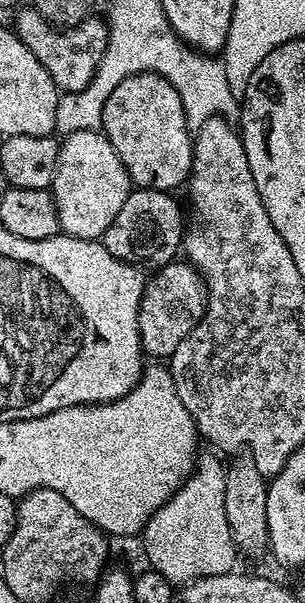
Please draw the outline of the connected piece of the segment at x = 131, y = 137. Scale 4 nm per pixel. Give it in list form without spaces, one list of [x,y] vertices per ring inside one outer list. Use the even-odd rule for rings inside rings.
[[[138,74],[121,80],[109,92],[109,100],[105,100],[102,133],[113,144],[117,156],[121,156],[121,164],[125,164],[136,187],[175,192],[182,182],[184,185],[190,179],[193,134],[187,129],[189,123],[177,88],[156,74]]]

